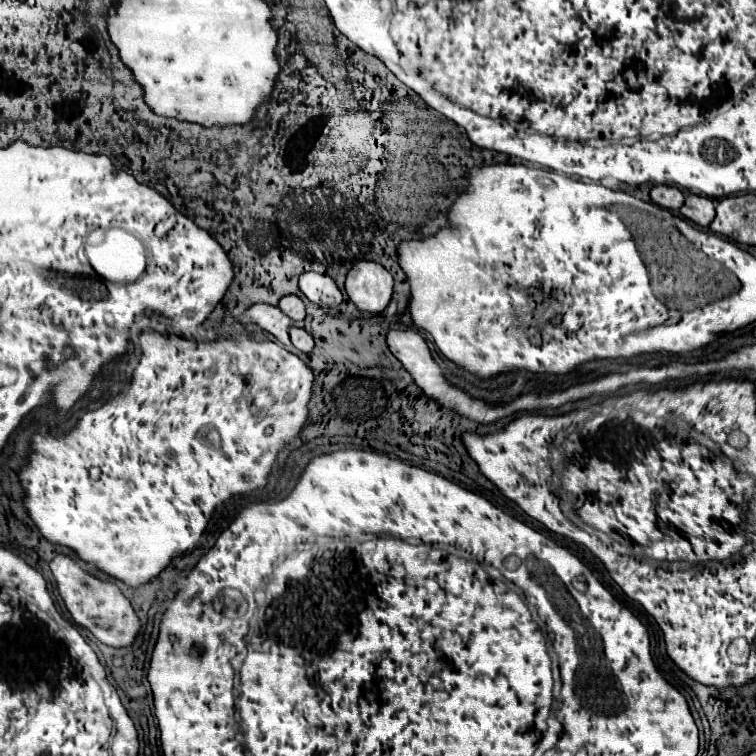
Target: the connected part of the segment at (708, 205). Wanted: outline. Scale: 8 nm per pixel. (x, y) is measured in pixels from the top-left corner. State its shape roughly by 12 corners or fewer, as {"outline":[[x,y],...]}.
{"outline":[[688,195],[680,215],[708,227],[716,215],[714,201]]}

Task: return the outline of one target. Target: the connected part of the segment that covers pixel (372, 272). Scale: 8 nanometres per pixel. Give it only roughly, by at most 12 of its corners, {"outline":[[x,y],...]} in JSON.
{"outline":[[360,261],[346,293],[360,311],[382,313],[394,277],[380,263]]}

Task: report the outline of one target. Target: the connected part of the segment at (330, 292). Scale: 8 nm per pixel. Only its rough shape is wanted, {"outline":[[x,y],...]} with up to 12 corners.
{"outline":[[302,273],[300,291],[320,307],[338,307],[344,297],[336,281]]}

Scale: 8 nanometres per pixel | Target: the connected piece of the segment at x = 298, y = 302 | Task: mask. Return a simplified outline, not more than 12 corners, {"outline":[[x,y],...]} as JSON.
{"outline":[[284,295],[278,307],[292,319],[302,321],[306,307],[298,295]]}

